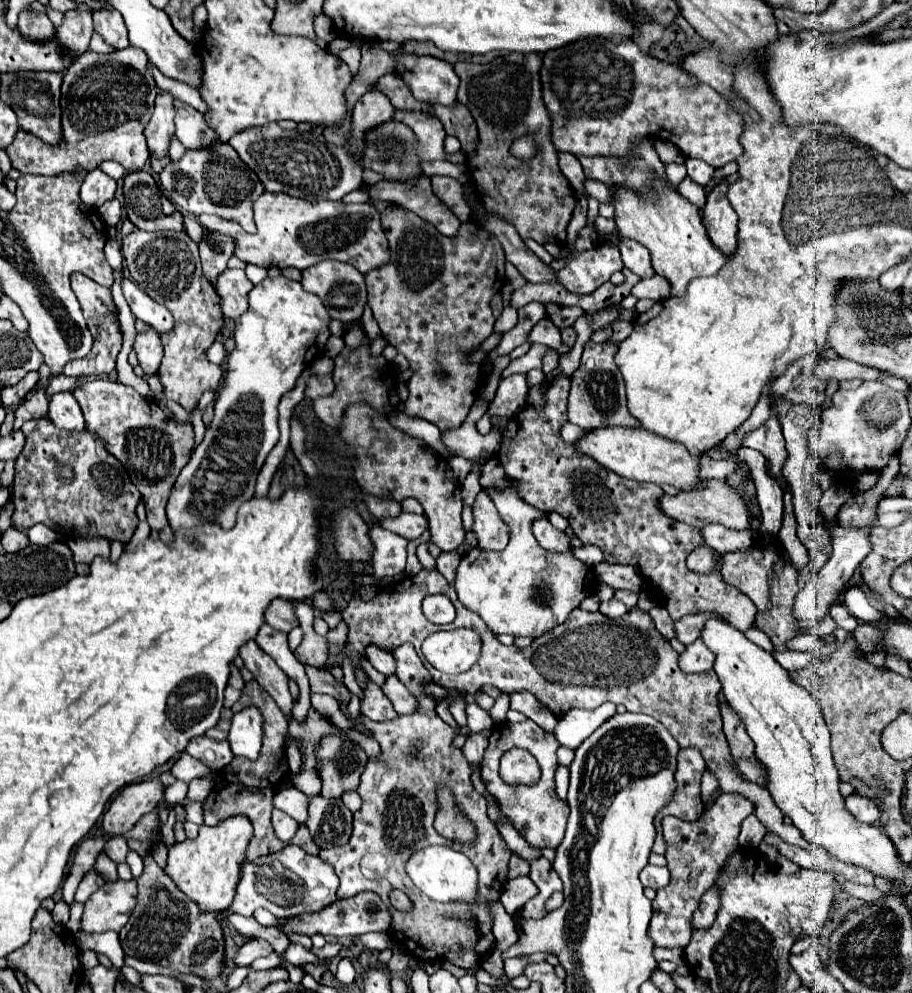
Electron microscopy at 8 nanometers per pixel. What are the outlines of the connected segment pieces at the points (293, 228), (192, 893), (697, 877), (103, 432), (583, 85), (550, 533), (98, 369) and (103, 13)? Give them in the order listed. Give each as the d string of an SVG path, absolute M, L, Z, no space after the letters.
M263 193L257 203L253 203L253 221L257 233L245 233L239 223L221 219L217 215L201 215L199 223L209 231L229 233L237 239L235 255L243 263L259 265L265 269L295 267L305 269L325 259L335 259L357 267L363 275L389 261L389 245L381 229L379 213L371 203L349 205L343 201L317 201L309 203L303 199L293 199L283 193Z
M243 815L229 817L217 827L203 825L197 839L185 839L169 849L169 859L165 873L177 883L189 899L201 907L201 911L223 911L231 905L235 897L235 887L241 879L241 865L245 859L245 849L253 837L253 825Z
M721 793L719 799L703 813L701 819L693 823L685 823L677 817L663 819L663 837L667 843L667 867L671 871L671 883L657 891L651 901L653 917L649 925L649 937L657 947L679 947L685 949L691 941L691 917L699 907L699 901L707 889L715 885L717 873L727 861L727 857L739 847L739 827L745 817L755 811L749 799L743 795Z
M111 379L85 381L73 391L73 397L85 415L85 431L103 439L105 449L129 471L133 485L141 487L139 491L147 509L151 537L159 539L157 531L167 525L165 505L169 493L195 447L191 423L179 423L167 417L155 401L145 399L133 387L119 385Z
M585 39L571 43L567 47L549 51L543 55L541 67L541 87L543 101L551 113L551 139L557 151L567 151L575 157L579 155L609 155L623 157L629 155L631 145L645 137L669 139L688 158L701 159L711 167L723 167L735 161L743 147L739 143L743 131L743 117L729 107L729 101L717 95L709 85L693 83L691 75L685 75L679 65L663 63L647 53L643 53L633 41L623 41L619 45L607 39Z
M539 519L533 523L533 535L539 541L539 545L551 553L567 553L571 551L571 539L555 529L547 519Z
M73 273L71 275L71 287L81 303L81 309L83 309L83 315L85 315L85 321L89 325L89 331L95 339L93 343L93 349L89 351L89 355L85 359L77 359L77 361L71 361L67 363L67 367L63 369L63 373L67 377L89 377L89 375L103 375L103 373L111 373L115 369L115 357L117 353L121 351L121 343L123 343L123 335L119 331L119 325L111 321L113 313L117 313L117 307L111 299L111 291L99 283L95 283L93 279L81 275L81 273Z
M95 9L93 11L93 25L95 31L115 49L125 49L129 45L127 27L121 19L121 13L109 9Z

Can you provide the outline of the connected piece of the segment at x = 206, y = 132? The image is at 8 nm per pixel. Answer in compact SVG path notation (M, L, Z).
M175 99L175 135L187 149L203 149L217 141L203 115L187 103Z

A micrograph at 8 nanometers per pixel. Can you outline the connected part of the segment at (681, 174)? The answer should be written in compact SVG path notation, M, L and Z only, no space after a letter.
M671 163L671 165L667 165L667 169L665 169L665 175L667 175L667 179L677 187L685 177L687 177L687 173L685 173L685 167L683 165L677 165L677 163Z

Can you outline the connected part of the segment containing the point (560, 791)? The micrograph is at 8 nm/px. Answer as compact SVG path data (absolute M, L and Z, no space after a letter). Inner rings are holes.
M559 765L557 769L557 775L555 775L555 781L557 781L557 795L567 801L567 785L569 785L569 769Z

